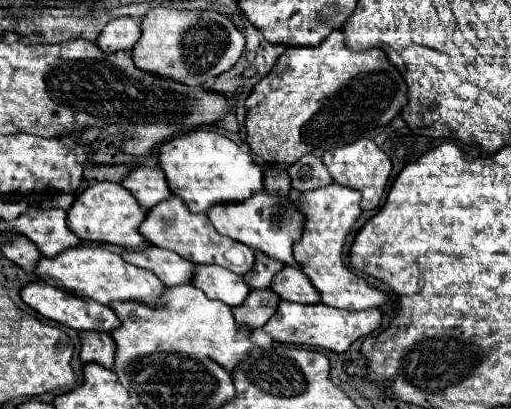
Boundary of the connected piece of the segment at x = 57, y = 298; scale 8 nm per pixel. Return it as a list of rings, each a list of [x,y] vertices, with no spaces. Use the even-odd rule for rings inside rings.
[[[32,282],[26,286],[26,290],[22,290],[22,300],[34,308],[36,312],[40,312],[42,316],[54,320],[54,322],[60,322],[68,328],[74,328],[78,332],[82,330],[90,330],[90,332],[112,332],[116,328],[120,328],[120,320],[118,316],[114,314],[114,310],[110,306],[104,306],[104,304],[98,304],[90,298],[78,298],[74,294],[68,294],[64,290],[58,290],[50,284],[44,284],[44,282]]]

